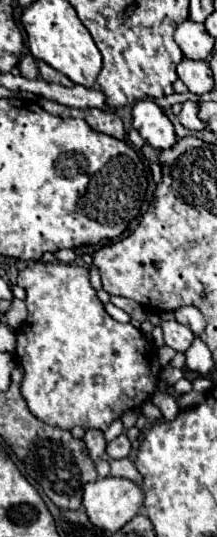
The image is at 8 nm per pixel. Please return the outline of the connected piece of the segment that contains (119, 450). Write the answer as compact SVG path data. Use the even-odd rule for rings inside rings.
M125 434L117 436L113 442L107 444L107 456L109 458L125 458L125 456L129 456L129 452L131 452L131 442Z

